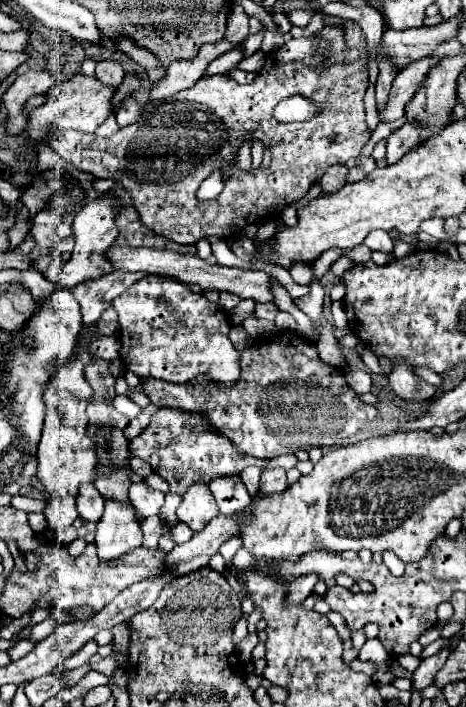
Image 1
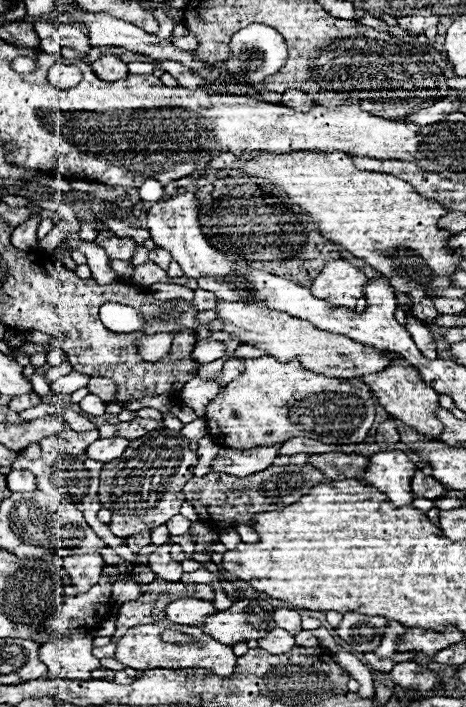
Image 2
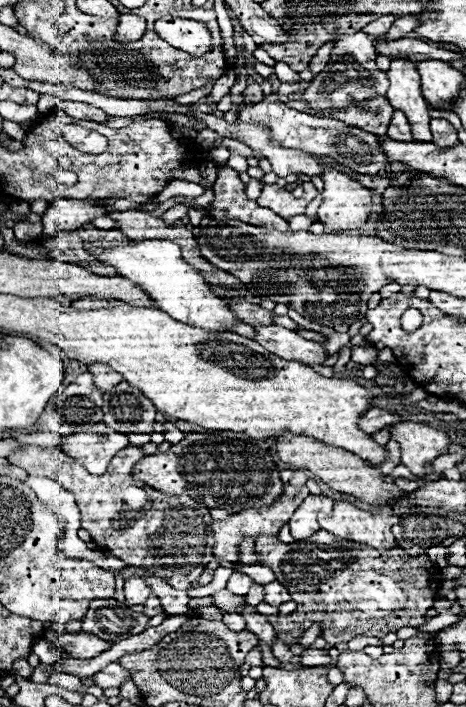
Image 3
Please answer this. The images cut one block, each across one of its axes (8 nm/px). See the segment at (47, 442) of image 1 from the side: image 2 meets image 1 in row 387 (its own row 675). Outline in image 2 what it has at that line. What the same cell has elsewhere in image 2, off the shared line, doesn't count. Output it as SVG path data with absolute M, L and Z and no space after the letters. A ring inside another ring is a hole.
M54 634L40 646L40 660L48 666L50 680L90 680L90 672L102 668L100 660L92 656L92 636L88 634Z

